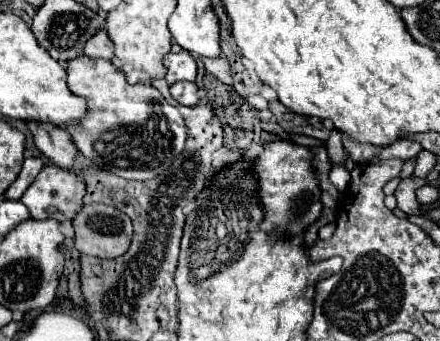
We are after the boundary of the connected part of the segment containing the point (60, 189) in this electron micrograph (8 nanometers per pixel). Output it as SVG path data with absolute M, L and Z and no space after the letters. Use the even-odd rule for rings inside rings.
M45 166L27 192L21 196L21 202L29 208L33 220L73 220L83 206L85 182L75 174L59 168Z

